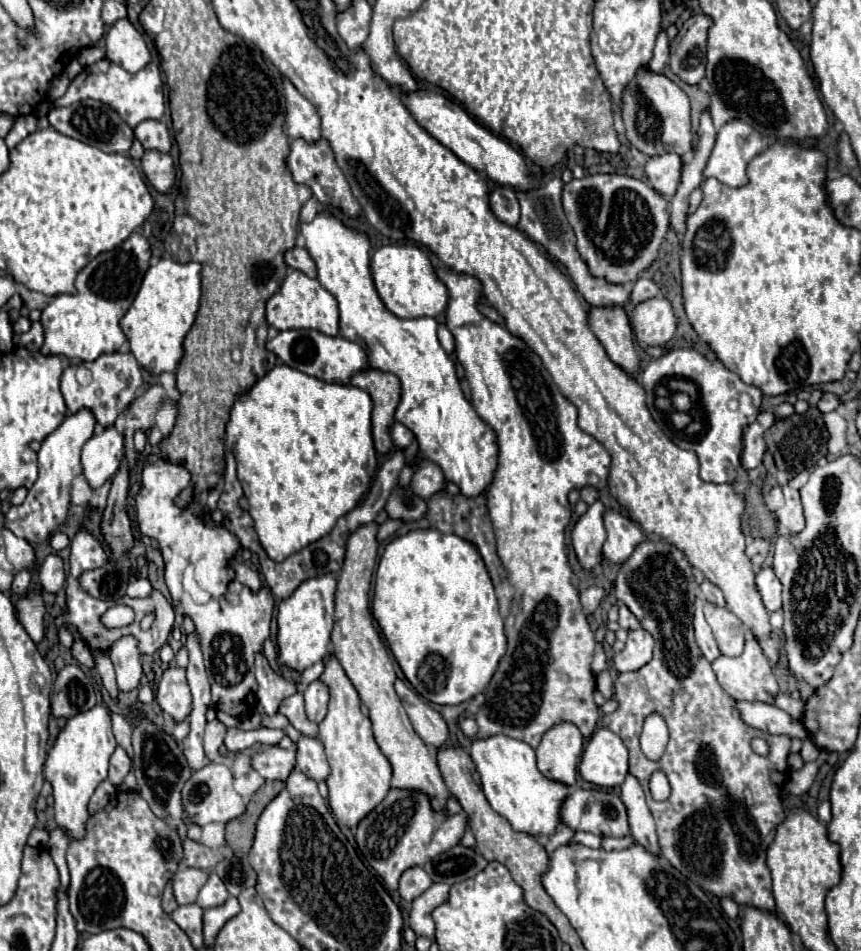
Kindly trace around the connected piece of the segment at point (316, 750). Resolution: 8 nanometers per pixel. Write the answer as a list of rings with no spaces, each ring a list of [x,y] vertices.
[[[299,739],[297,743],[297,769],[309,775],[313,781],[325,781],[329,777],[329,763],[319,739]]]

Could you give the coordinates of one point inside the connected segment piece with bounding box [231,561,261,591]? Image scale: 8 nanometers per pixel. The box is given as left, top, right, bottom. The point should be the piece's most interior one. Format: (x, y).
(247, 576)

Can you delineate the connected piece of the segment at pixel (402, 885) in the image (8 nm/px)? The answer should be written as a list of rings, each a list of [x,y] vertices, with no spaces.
[[[411,867],[399,879],[399,895],[405,901],[413,901],[415,897],[419,897],[431,885],[433,885],[433,881],[429,879],[429,875],[425,873],[423,867]]]

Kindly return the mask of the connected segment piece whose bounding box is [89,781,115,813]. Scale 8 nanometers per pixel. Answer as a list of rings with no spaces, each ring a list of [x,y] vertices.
[[[103,781],[103,783],[95,789],[95,793],[93,793],[91,801],[89,801],[89,811],[91,811],[91,813],[101,811],[101,807],[105,807],[105,803],[109,801],[109,797],[111,797],[113,793],[115,793],[115,787],[113,787],[109,781]]]

